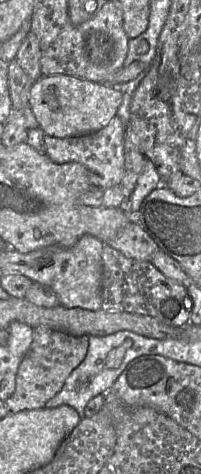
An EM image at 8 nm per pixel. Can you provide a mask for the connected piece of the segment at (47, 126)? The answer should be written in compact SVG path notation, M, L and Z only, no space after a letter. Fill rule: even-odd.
M74 76L41 77L32 85L28 106L38 122L38 128L47 136L74 138L94 133L105 127L117 115L122 103L119 87L95 83Z

